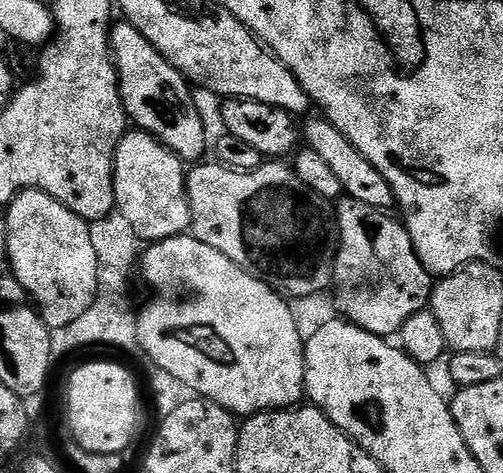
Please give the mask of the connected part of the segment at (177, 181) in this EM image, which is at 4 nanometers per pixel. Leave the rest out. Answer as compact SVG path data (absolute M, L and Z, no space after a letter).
M126 130L125 135L119 141L113 162L116 210L123 217L127 217L127 222L135 228L135 233L139 233L142 241L156 241L184 235L190 230L193 221L193 213L189 208L189 190L185 187L186 178L186 164L182 163L176 153L167 149L146 131Z

